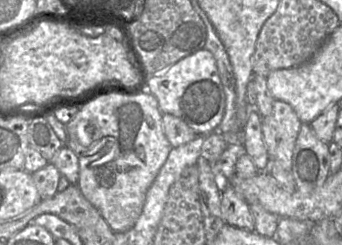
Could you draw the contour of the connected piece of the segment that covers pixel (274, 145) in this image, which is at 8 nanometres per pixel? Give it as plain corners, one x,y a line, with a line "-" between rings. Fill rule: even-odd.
276,99
273,111
263,117
262,134
270,159
282,163
290,171
293,150
302,121
286,102

